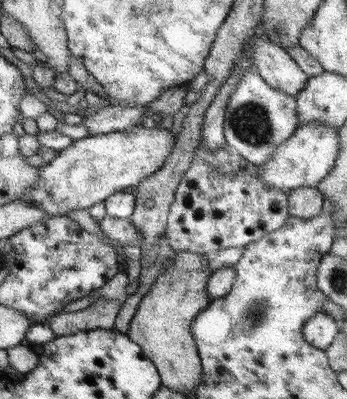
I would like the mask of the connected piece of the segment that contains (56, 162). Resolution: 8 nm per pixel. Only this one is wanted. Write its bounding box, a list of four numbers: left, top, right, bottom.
[19,125,178,216]

